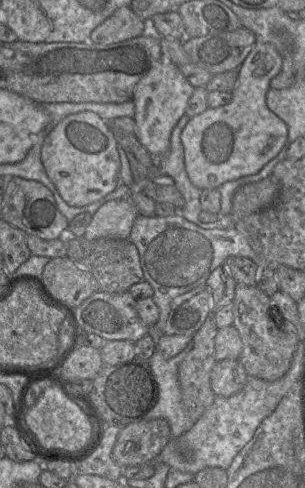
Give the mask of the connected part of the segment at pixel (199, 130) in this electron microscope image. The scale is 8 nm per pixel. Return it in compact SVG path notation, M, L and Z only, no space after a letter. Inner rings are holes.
M257 40L242 65L230 103L208 108L191 118L181 133L185 169L200 190L218 189L227 181L259 172L282 149L288 128L266 104L270 81L282 69L283 58L271 44Z

